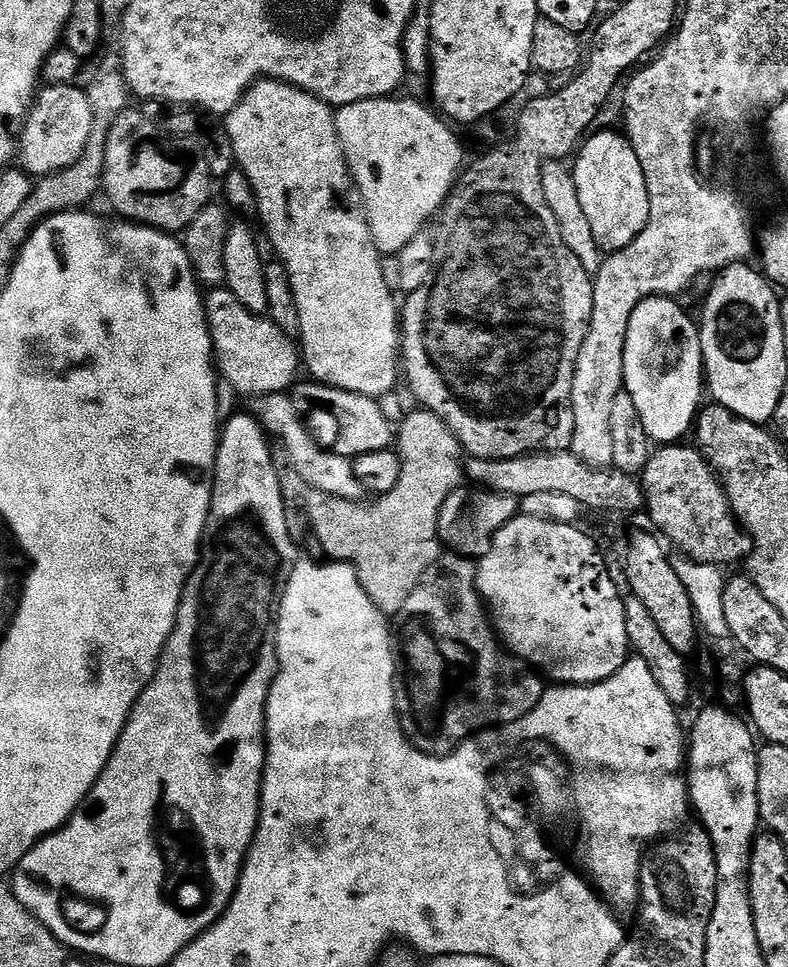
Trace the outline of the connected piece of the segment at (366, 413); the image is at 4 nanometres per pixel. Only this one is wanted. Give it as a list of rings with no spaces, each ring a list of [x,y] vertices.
[[[305,380],[294,384],[290,390],[292,404],[301,415],[309,415],[309,411],[314,408],[326,408],[332,412],[336,420],[336,444],[334,451],[340,456],[355,458],[362,454],[370,454],[371,452],[387,452],[394,444],[394,425],[387,420],[383,414],[383,406],[380,402],[374,403],[373,397],[363,396],[362,394],[354,394],[353,391],[342,390],[338,387],[330,387],[328,384],[322,384],[313,380]]]

